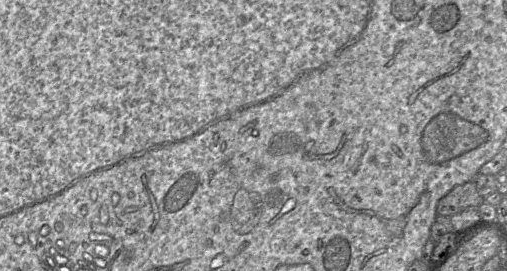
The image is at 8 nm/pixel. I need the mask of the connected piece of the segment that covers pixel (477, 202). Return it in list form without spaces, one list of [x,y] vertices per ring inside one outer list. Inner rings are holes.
[[[474,181],[454,187],[437,204],[437,215],[451,217],[466,209],[477,209],[484,202]]]

